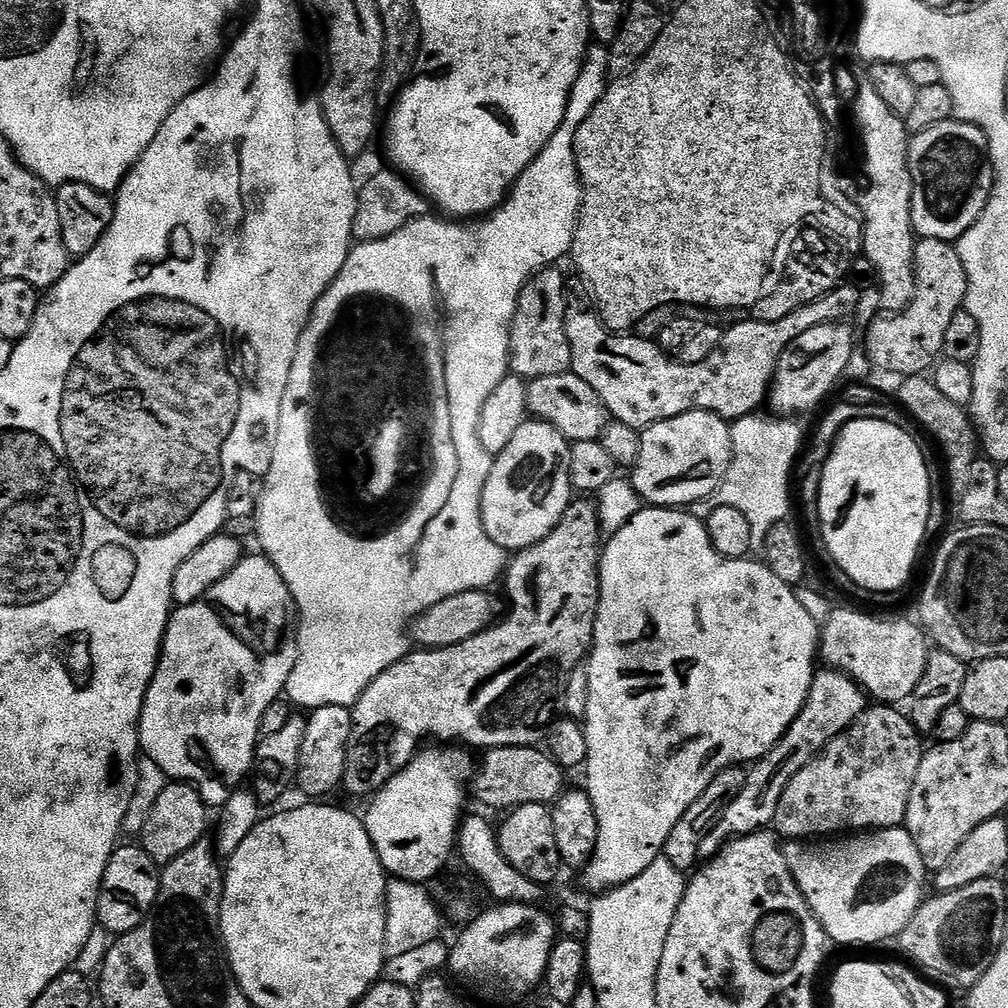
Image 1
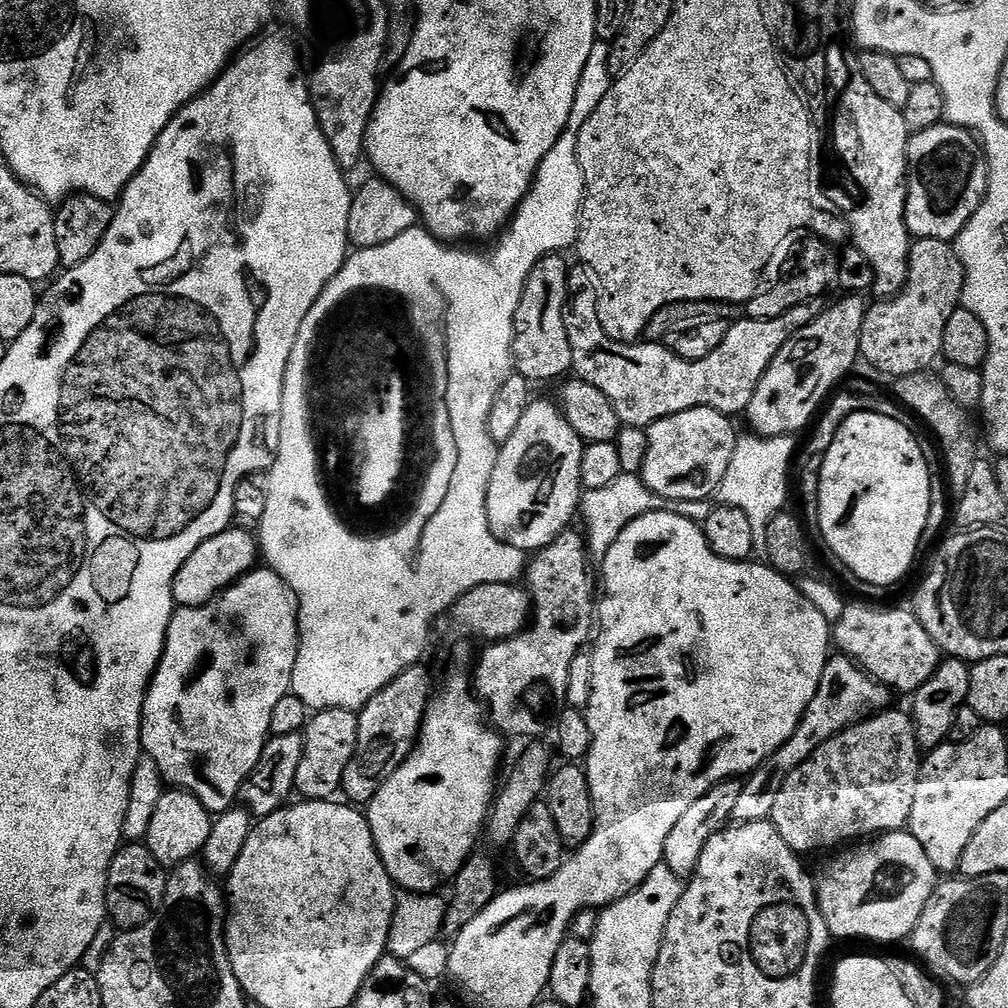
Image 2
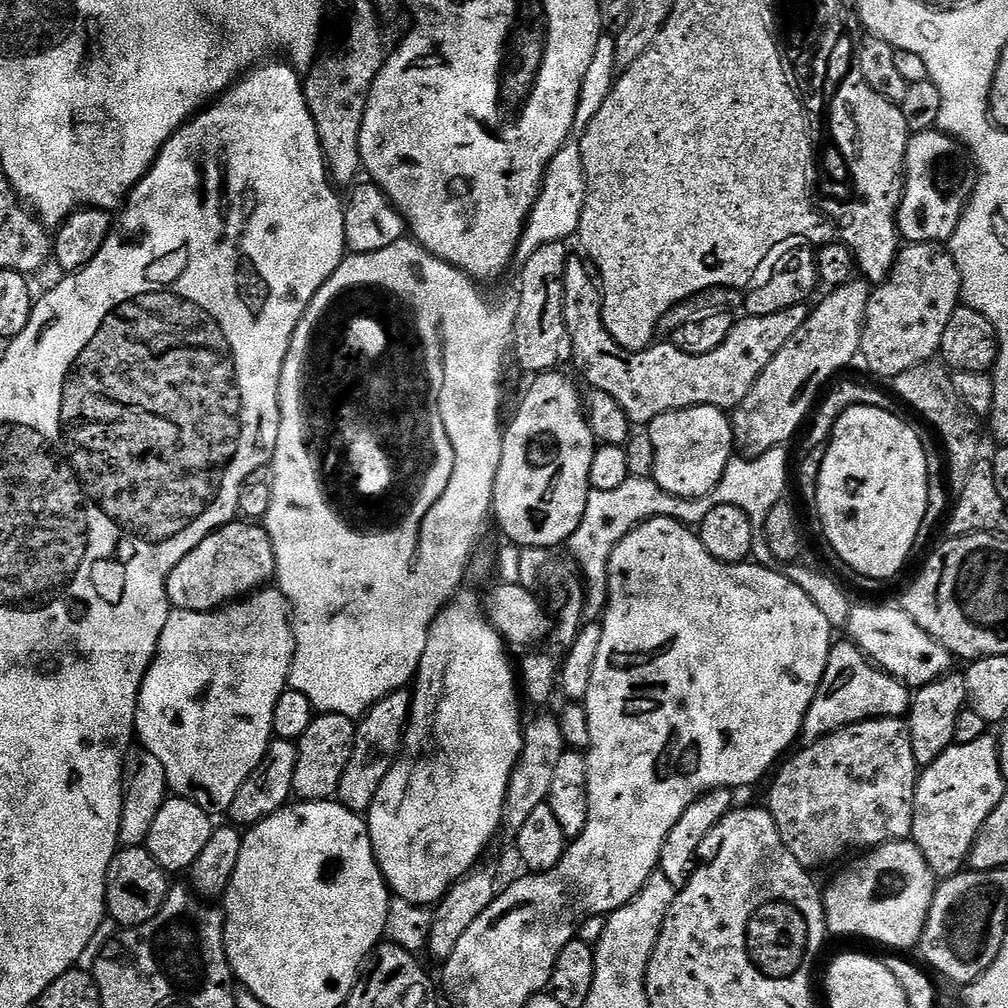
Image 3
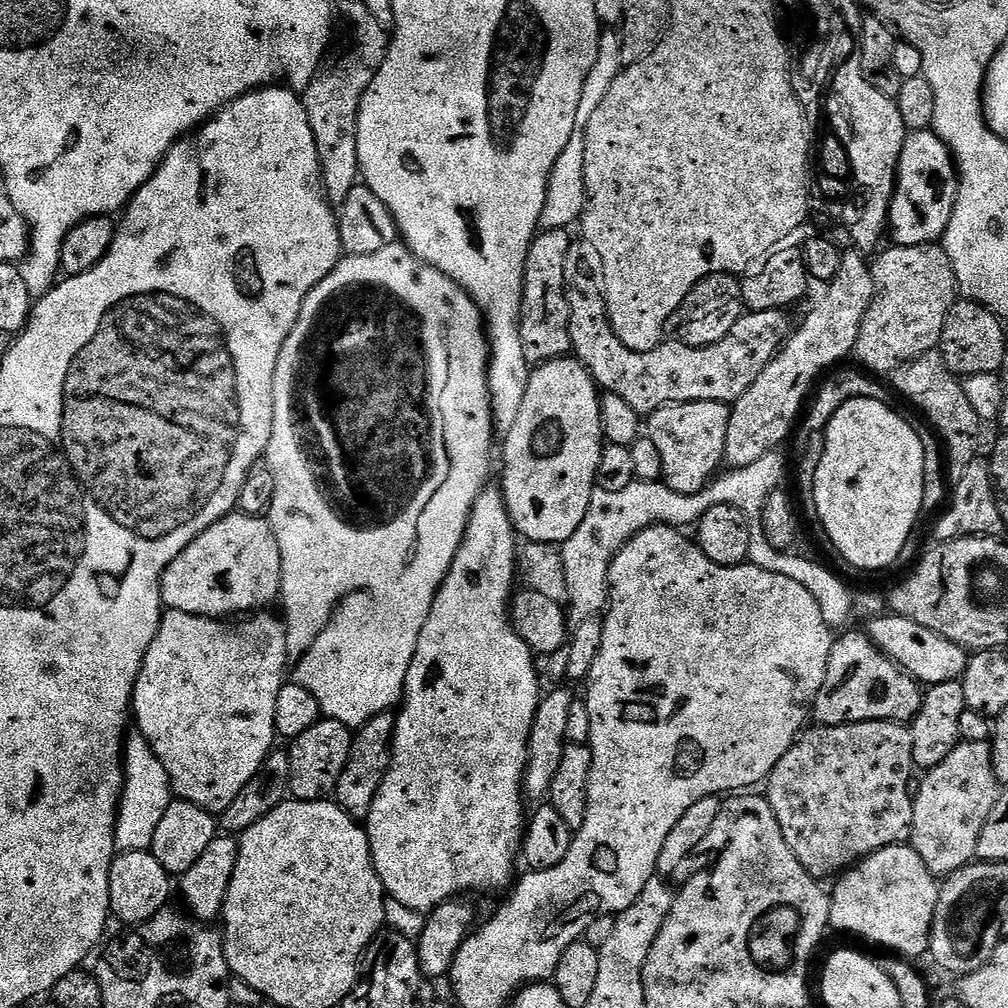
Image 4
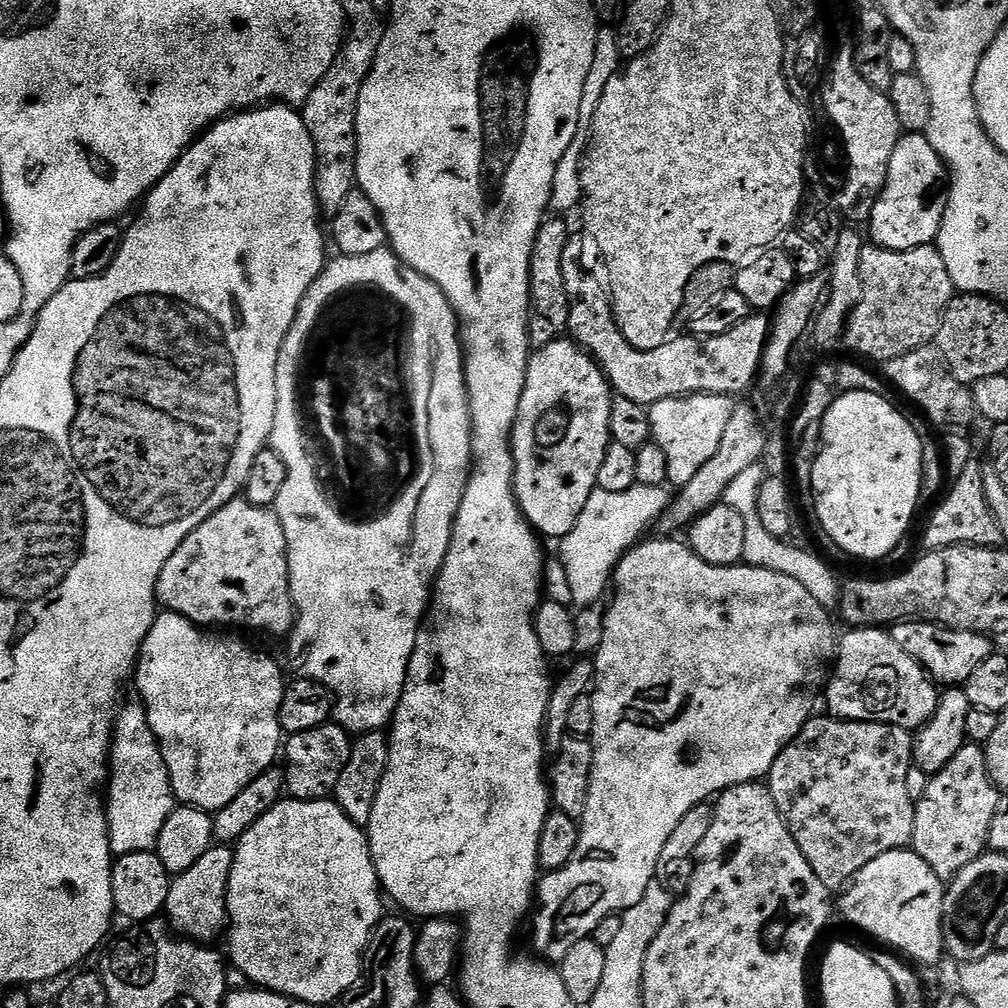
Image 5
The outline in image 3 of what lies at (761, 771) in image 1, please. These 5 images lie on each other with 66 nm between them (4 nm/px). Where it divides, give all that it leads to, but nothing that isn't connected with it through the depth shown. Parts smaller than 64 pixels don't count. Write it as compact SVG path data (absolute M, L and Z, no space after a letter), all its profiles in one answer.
M833 643L818 694L814 694L810 710L806 710L802 733L805 741L820 740L851 724L861 724L863 720L904 718L912 706L913 693L908 685L877 668L855 644L843 643Z

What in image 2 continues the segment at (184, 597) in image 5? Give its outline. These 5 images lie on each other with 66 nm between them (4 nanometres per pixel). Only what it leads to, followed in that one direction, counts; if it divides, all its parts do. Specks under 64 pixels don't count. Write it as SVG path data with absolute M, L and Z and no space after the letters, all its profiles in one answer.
M230 526L222 534L202 542L202 546L198 546L198 550L194 550L194 554L190 554L190 558L186 558L182 570L178 570L178 574L174 578L172 587L173 601L180 608L200 608L204 604L211 604L212 600L224 589L229 588L240 577L257 567L257 537L253 533L251 536L250 533L243 532L242 529L236 527Z

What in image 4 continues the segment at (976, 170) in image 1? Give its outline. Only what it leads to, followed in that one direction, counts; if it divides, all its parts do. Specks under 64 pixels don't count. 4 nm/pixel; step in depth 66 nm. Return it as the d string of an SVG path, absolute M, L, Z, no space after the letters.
M909 132L896 171L896 189L888 211L888 232L895 246L922 246L943 241L960 189L952 152L935 132Z

